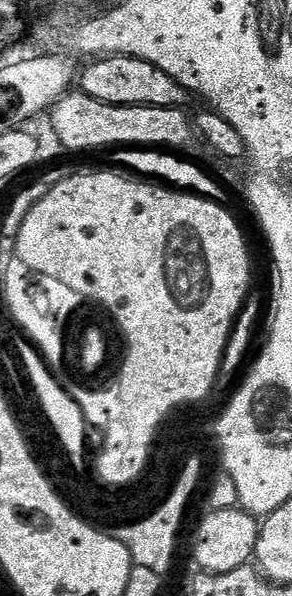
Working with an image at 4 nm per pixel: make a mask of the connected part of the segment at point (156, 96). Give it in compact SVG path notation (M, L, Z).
M118 55L102 57L79 70L79 92L90 95L90 99L98 99L104 105L149 105L150 107L170 107L179 109L187 106L190 94L166 71L154 67L154 63L146 63L146 59Z

